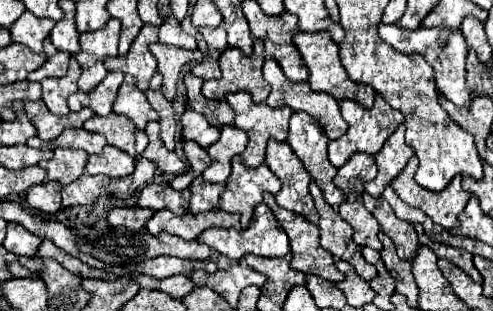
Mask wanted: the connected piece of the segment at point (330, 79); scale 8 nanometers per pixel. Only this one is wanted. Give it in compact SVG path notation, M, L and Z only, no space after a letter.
M299 31L299 33L295 33L293 41L295 41L295 47L297 47L299 53L301 53L301 59L303 59L305 67L309 69L309 85L313 87L313 91L329 93L329 95L335 97L337 101L343 101L343 99L357 101L357 103L361 103L365 109L369 109L369 107L373 105L375 91L373 91L369 85L353 83L353 81L347 77L347 71L345 71L345 67L341 65L341 59L339 59L339 47L331 41L331 37L329 37L327 31L319 31L319 33L301 33L301 31Z

